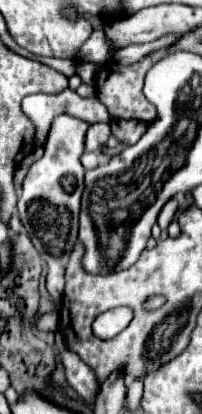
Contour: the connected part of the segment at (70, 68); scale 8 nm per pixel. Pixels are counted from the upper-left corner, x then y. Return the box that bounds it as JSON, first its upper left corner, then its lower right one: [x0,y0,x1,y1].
[42,59,76,75]

